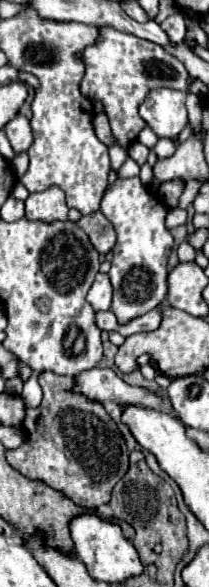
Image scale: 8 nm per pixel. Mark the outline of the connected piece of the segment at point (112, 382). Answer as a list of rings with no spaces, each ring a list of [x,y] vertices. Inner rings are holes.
[[[89,369],[77,375],[77,389],[81,389],[89,399],[101,403],[117,403],[117,405],[145,405],[151,409],[159,409],[163,405],[163,397],[145,389],[131,387],[123,379],[119,379],[111,369]]]

